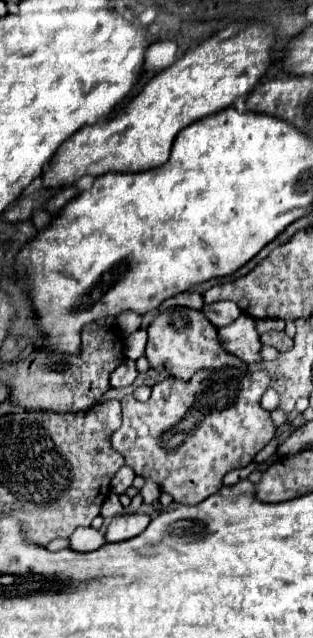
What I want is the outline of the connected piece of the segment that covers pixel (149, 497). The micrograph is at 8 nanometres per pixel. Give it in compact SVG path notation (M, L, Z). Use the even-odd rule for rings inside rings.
M146 479L140 494L142 495L145 504L153 505L153 503L159 498L161 490L151 479Z

